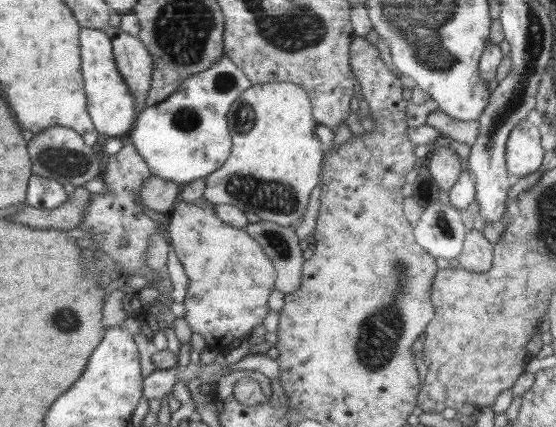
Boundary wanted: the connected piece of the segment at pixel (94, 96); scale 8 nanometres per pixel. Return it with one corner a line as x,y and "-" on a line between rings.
82,28
79,34
81,72
83,75
87,110
98,133
109,137
121,136
133,127
138,115
134,98
118,71
113,47
105,30

